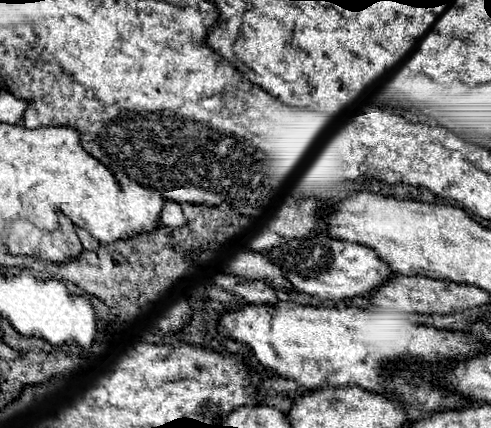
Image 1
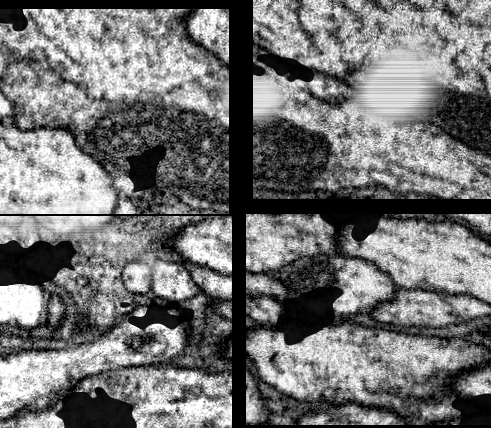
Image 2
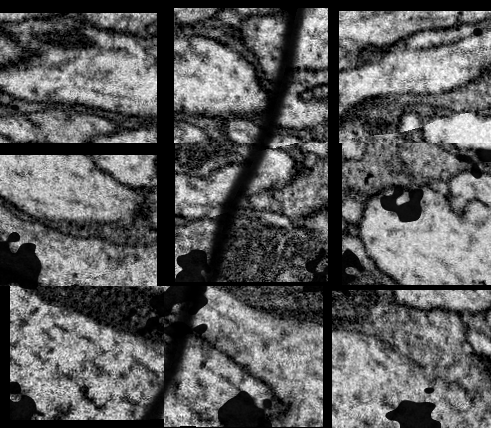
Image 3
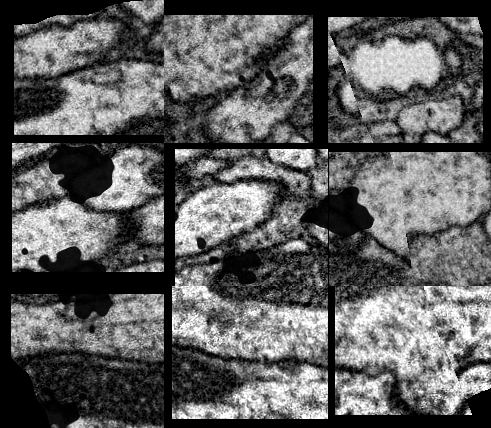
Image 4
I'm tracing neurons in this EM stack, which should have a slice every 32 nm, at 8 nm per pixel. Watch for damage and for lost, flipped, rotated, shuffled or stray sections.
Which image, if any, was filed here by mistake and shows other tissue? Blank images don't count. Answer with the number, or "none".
none

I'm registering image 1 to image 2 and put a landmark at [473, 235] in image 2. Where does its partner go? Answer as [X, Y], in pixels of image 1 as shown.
[474, 219]

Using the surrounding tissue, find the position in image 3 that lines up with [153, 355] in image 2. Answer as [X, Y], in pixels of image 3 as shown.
[305, 79]

